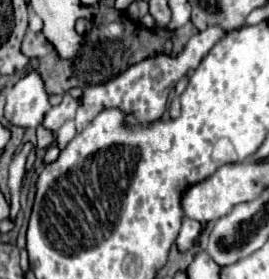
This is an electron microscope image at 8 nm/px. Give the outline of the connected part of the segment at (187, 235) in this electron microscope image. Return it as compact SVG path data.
M185 218L183 226L179 230L179 236L177 236L177 248L179 248L179 252L187 252L195 244L199 232L201 232L201 222Z

